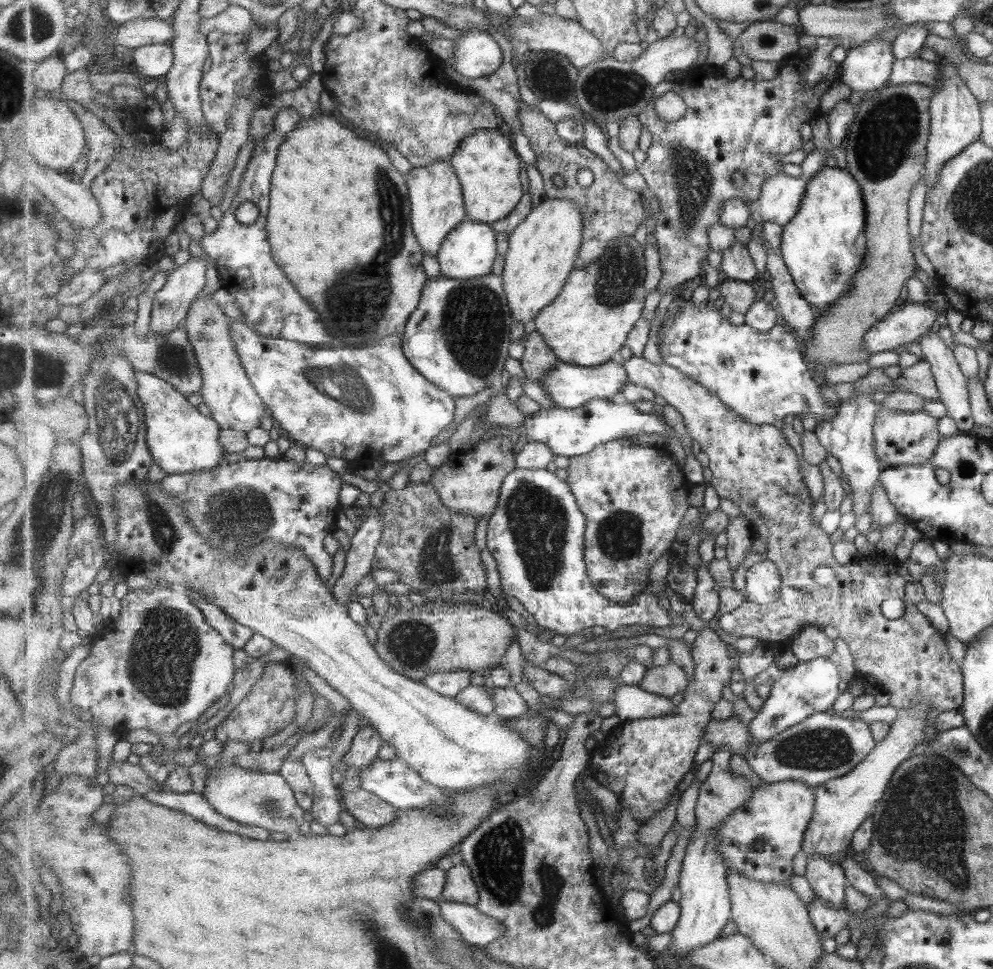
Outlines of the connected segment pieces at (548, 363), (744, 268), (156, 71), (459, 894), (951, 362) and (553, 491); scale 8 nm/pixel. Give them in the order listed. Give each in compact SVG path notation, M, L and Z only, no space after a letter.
M537 330L527 337L520 361L529 381L542 382L546 372L558 363L556 352L544 340L545 337Z
M734 239L730 247L719 253L722 255L720 272L722 276L750 283L755 280L755 274L758 272L753 264L753 258L749 257L746 244Z
M171 44L140 46L133 52L131 68L143 79L157 79L171 72L175 58Z
M454 858L453 867L447 872L447 887L442 900L472 906L477 906L480 902L479 888L475 884L471 869L460 858Z
M927 331L916 338L924 360L930 364L935 386L939 391L939 399L945 407L945 416L951 418L959 432L969 432L973 427L973 416L969 414L969 402L965 378L959 372L953 353L937 332Z
M515 469L502 487L499 504L488 525L487 548L497 562L502 592L514 602L530 620L556 634L589 635L591 626L602 626L613 632L623 626L637 624L648 627L672 626L665 606L659 604L655 593L639 595L627 604L611 601L603 596L591 582L586 563L586 514L580 509L570 484L545 469Z

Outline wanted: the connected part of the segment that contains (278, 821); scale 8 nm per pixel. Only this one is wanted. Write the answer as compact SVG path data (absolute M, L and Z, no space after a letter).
M235 764L210 769L206 781L202 795L227 818L271 832L282 832L289 837L298 835L299 828L306 822L305 809L298 803L296 791L280 772L264 773Z

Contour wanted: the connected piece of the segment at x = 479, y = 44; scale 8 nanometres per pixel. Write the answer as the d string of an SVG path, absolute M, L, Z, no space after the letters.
M483 30L470 31L454 40L456 42L453 65L467 78L491 76L503 67L502 46Z

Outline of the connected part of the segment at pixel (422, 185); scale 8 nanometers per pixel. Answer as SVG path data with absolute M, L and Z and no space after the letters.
M451 159L435 161L433 164L412 168L407 173L412 203L412 225L425 254L438 256L443 242L450 232L468 219L464 188Z

